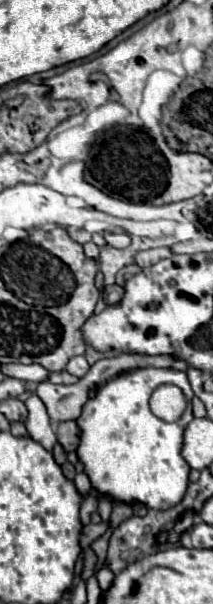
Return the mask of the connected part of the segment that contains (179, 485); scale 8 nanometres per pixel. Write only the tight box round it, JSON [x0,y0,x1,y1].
[76,369,194,509]

